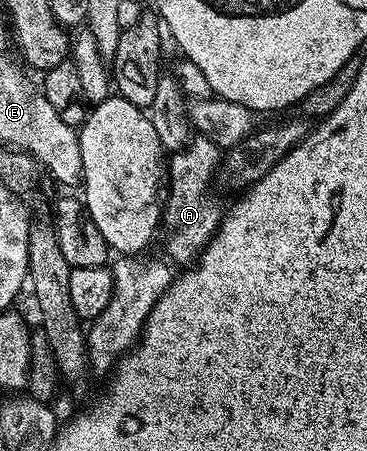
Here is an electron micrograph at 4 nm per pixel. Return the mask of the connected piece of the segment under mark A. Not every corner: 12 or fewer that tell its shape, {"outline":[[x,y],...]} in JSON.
{"outline":[[193,136],[167,162],[170,263],[196,263],[223,217],[222,147]]}

